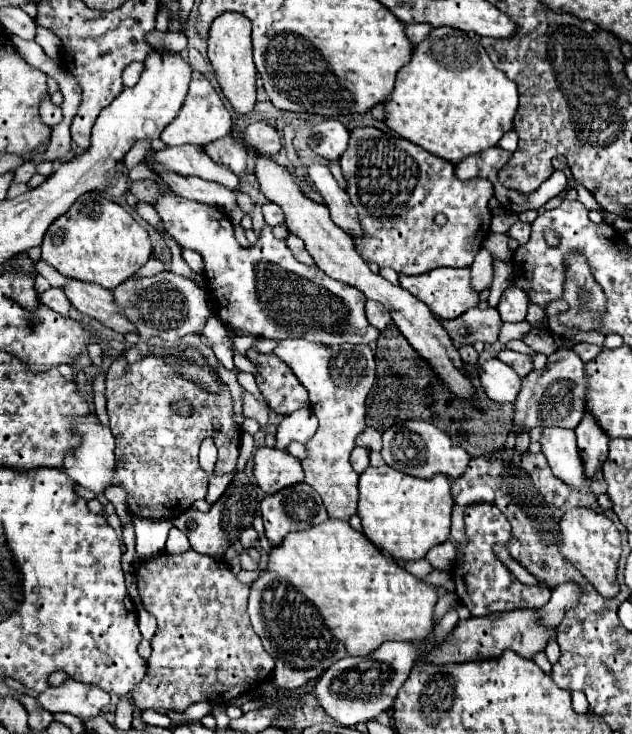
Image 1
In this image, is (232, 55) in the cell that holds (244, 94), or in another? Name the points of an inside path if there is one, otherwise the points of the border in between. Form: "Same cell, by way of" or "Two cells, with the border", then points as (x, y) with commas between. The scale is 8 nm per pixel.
Same cell, by way of (228, 74)

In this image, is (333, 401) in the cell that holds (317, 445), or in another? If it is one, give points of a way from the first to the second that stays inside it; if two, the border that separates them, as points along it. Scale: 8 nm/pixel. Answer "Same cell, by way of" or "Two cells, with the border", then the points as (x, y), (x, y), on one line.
Same cell, by way of (329, 424)

